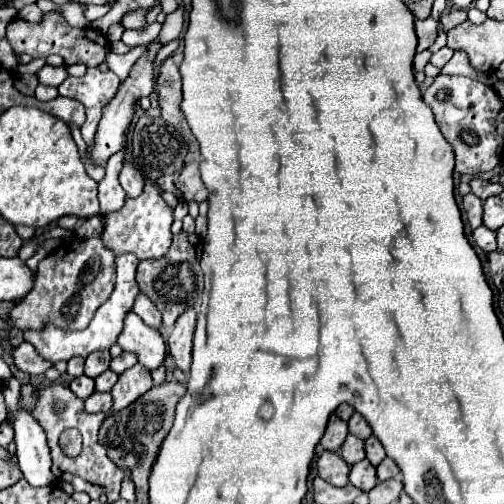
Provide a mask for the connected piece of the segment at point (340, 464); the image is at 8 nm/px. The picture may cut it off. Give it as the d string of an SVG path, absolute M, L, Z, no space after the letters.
M324 450L318 458L318 476L332 486L346 486L348 484L350 466L340 458L338 452Z

